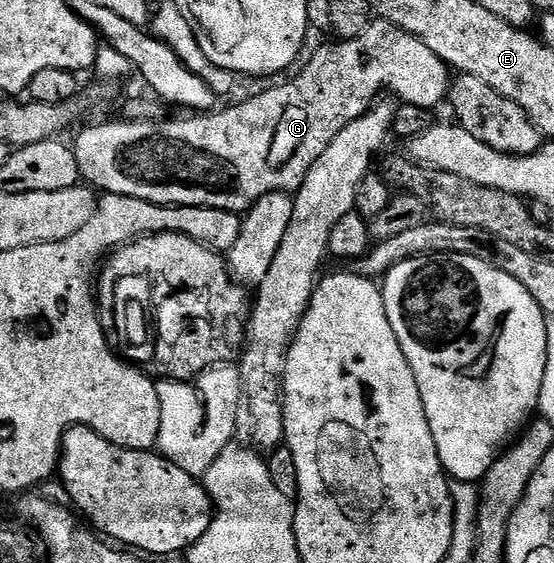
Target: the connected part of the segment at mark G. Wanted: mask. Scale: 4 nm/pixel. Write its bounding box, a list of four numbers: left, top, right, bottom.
[71,18,451,214]

